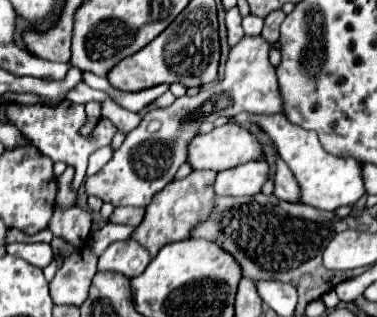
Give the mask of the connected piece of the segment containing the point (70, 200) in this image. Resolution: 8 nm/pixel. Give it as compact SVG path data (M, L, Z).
M68 166L64 170L64 174L58 178L58 198L56 198L56 206L58 208L66 210L66 206L74 206L76 204L78 194L72 188L72 176L74 176L74 168Z

